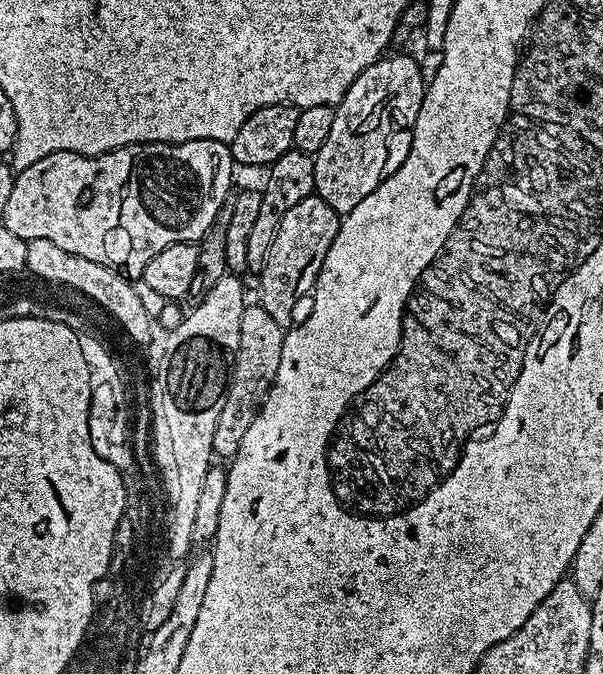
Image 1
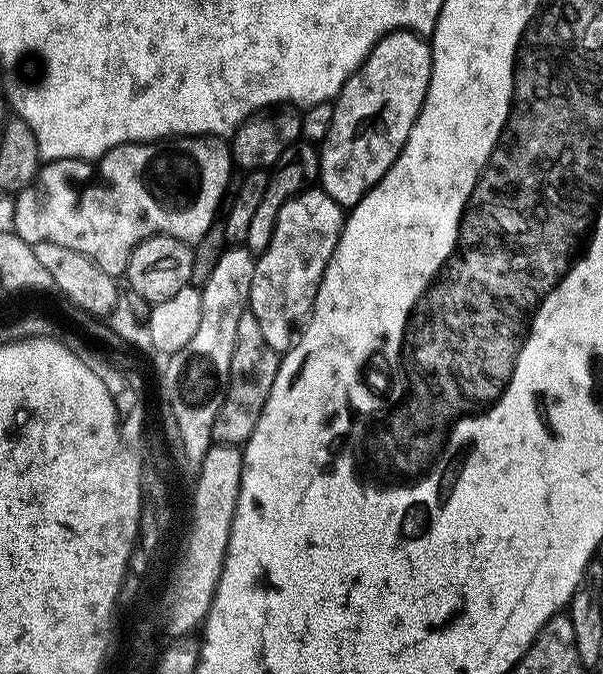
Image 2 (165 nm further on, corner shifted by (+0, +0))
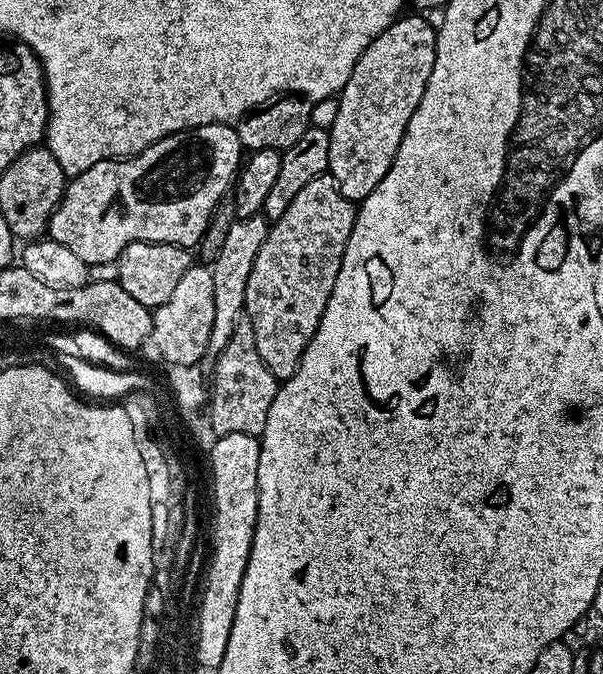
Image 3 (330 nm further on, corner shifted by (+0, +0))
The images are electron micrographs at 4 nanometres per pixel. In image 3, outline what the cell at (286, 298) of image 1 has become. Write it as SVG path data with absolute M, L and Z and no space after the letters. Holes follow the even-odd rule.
M325 174L306 182L294 202L286 206L286 214L278 218L268 230L266 242L258 250L254 258L254 266L250 270L250 278L246 282L246 298L244 311L254 326L254 338L258 342L258 354L262 354L262 362L266 362L266 370L274 374L277 382L289 380L298 370L302 354L310 342L310 338L318 330L318 322L326 310L326 302L334 290L334 282L338 278L338 270L342 266L344 251L348 245L350 234L354 230L357 205L348 200L338 190L334 178Z

